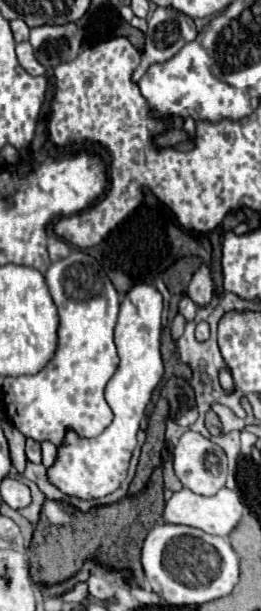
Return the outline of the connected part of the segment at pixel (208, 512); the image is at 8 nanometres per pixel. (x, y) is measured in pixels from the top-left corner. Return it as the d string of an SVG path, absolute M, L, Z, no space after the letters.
M227 487L219 489L215 495L205 497L205 495L197 495L189 489L181 489L177 493L173 493L173 497L167 501L165 511L163 511L163 521L167 523L181 523L181 525L191 525L197 529L203 529L209 535L219 535L219 537L227 537L239 523L243 515L243 503L237 495L237 491L231 491Z

